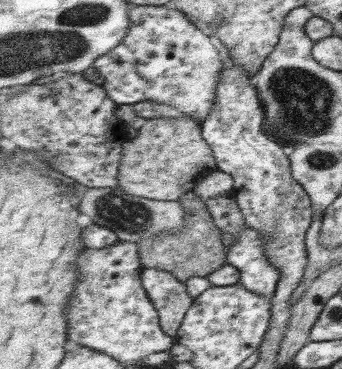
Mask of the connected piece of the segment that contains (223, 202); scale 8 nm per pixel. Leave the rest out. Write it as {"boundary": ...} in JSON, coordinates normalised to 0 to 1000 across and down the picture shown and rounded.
{"boundary":[[[681,526],[599,542],[637,618],[690,637],[722,618],[722,602]]]}

